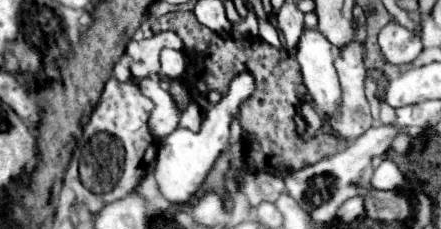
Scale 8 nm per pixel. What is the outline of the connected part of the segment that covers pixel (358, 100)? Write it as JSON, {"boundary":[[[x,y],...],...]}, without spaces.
{"boundary":[[[353,40],[349,46],[345,46],[345,50],[335,50],[335,68],[337,68],[341,90],[343,90],[343,100],[341,100],[341,118],[337,122],[333,122],[331,128],[333,128],[333,134],[337,134],[339,138],[353,142],[373,126],[369,102],[365,98],[365,86],[363,86],[367,68],[363,64],[363,48],[359,46],[357,40]]]}

